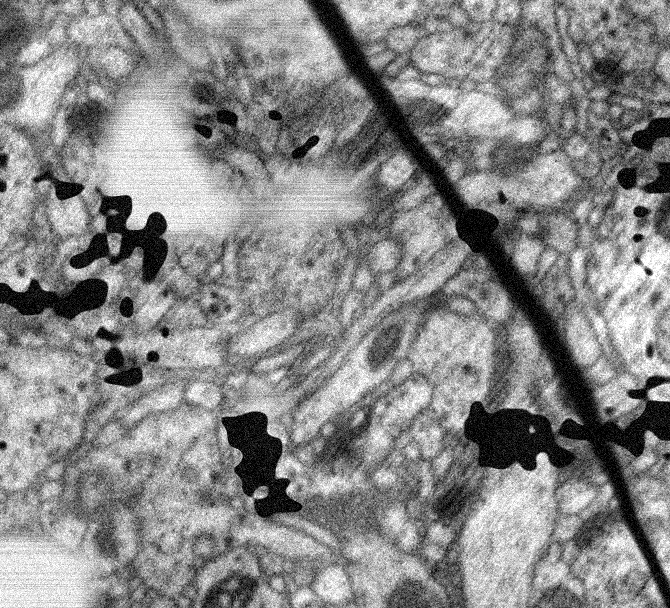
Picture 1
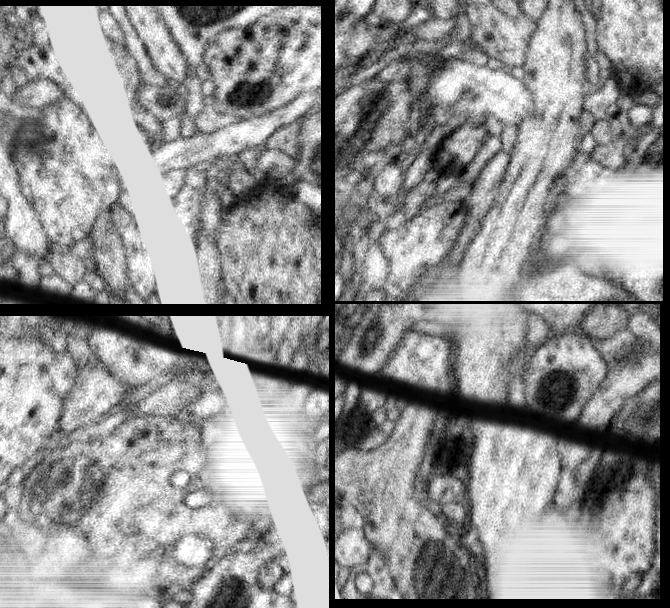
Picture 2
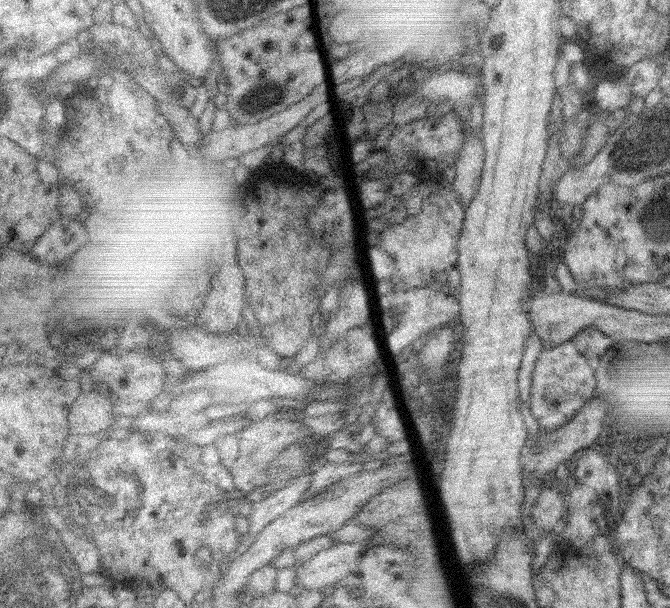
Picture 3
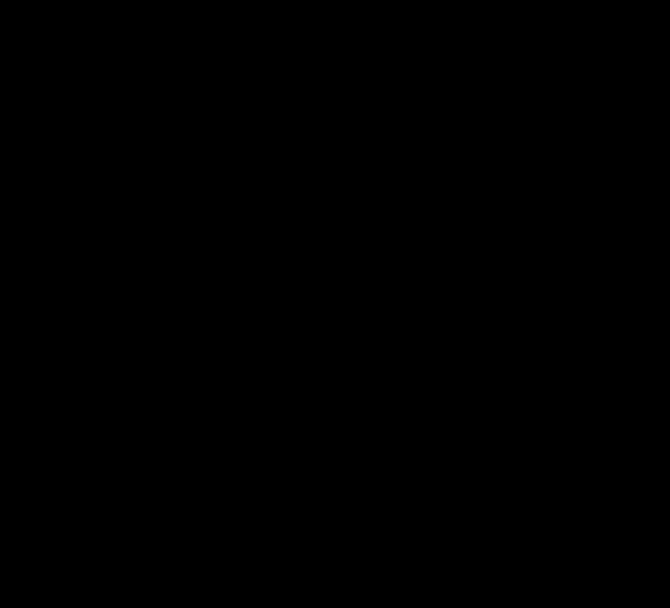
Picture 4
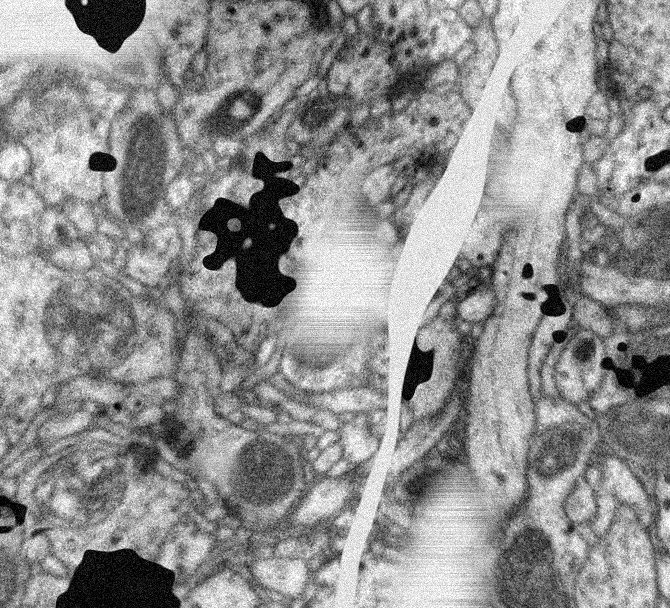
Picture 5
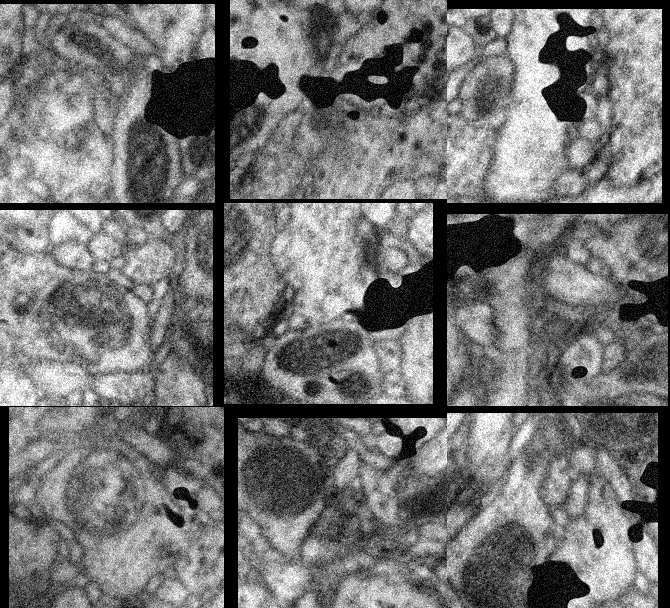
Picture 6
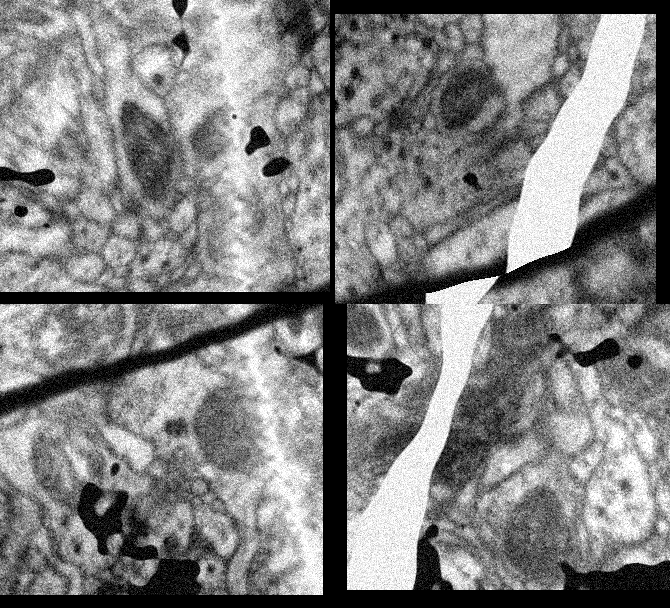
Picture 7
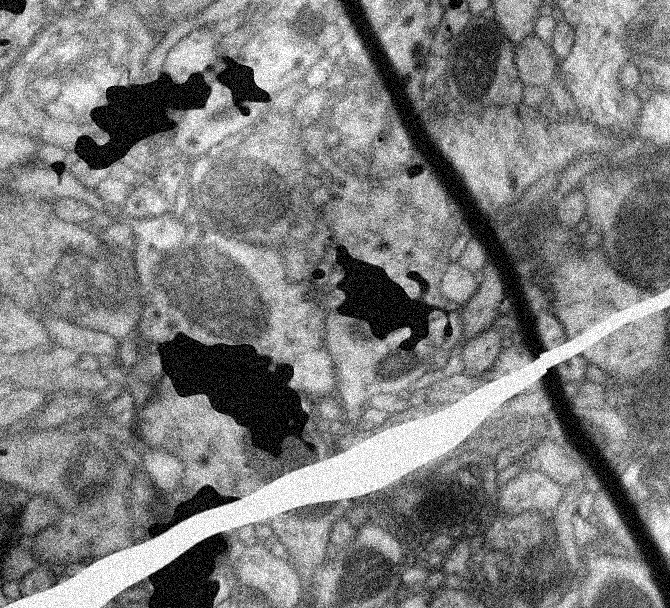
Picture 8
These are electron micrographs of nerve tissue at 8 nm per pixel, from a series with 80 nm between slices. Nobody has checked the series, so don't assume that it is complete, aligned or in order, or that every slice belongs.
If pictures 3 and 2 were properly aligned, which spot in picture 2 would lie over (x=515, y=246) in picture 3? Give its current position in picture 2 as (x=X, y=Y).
(x=538, y=239)

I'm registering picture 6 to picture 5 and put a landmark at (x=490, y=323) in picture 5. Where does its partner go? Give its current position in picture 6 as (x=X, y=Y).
(x=485, y=335)

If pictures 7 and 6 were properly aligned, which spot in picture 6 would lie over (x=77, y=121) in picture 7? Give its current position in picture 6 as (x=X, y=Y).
(x=91, y=125)

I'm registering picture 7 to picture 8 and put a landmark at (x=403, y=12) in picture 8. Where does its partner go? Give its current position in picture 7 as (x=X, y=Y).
(x=394, y=30)

